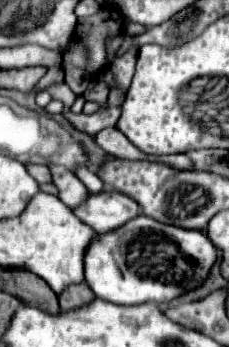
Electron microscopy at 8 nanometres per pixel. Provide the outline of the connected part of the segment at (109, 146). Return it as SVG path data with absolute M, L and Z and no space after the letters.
M108 127L108 129L102 129L98 135L96 135L96 143L110 155L116 155L116 157L124 157L124 159L152 159L148 155L142 155L138 153L136 147L130 145L130 141L116 129L116 127Z

